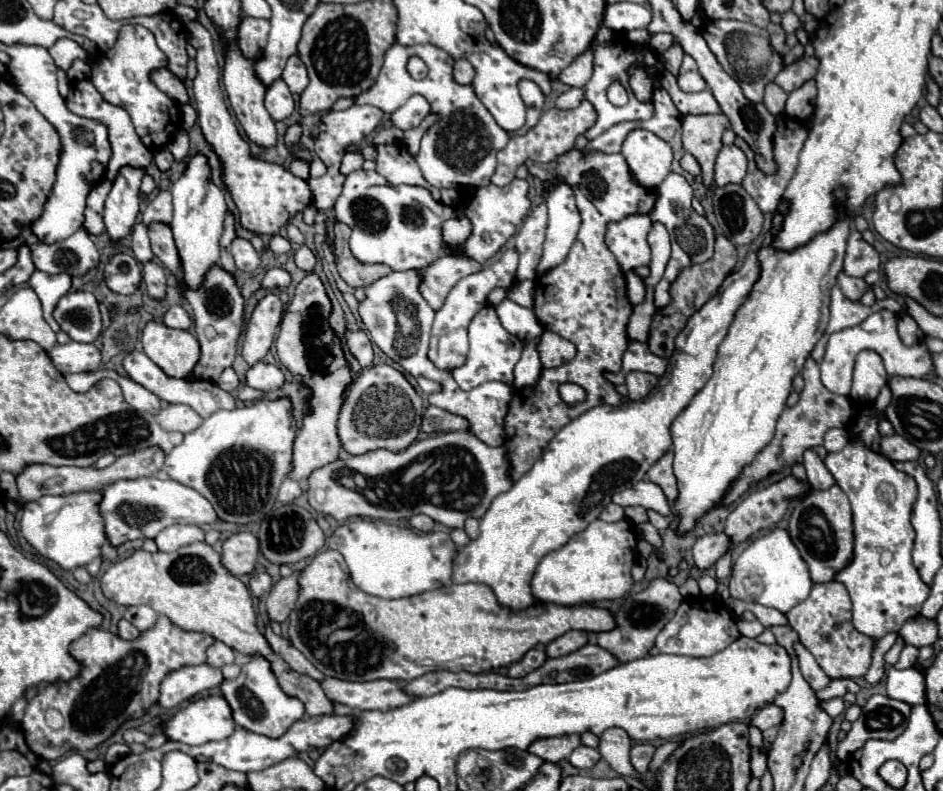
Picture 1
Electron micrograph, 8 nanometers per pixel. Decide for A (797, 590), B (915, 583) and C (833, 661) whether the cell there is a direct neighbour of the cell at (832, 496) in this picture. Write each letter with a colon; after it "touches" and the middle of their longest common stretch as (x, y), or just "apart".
A: touches (799, 553)
B: touches (852, 528)
C: touches (824, 581)

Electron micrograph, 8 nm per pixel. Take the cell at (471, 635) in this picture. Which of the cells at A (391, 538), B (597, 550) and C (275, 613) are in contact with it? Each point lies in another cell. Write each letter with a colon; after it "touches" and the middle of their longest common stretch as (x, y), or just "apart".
A: touches (377, 595)
B: touches (566, 605)
C: touches (297, 596)

